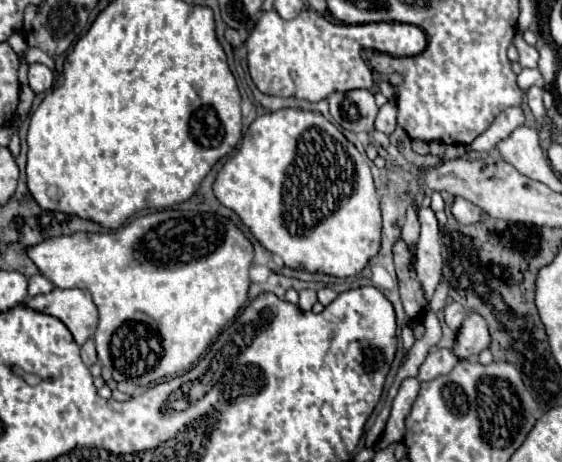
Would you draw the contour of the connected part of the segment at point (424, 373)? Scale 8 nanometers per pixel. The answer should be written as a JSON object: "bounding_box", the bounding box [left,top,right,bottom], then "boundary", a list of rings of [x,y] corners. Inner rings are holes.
{"bounding_box":[418,349,460,381],"boundary":[[[434,349],[432,353],[428,353],[424,365],[420,367],[418,381],[430,381],[436,379],[438,375],[450,373],[458,361],[460,359],[450,349]]]}

